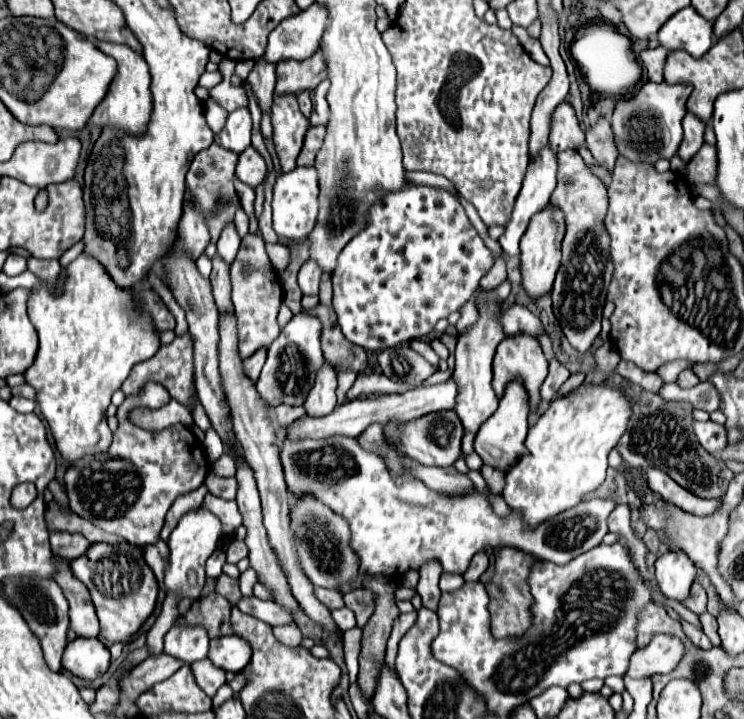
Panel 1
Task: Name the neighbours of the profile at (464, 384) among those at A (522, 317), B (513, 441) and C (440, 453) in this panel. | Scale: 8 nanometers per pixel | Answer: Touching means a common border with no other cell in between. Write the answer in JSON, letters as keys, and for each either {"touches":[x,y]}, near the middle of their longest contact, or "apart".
{"A":{"touches":[501,326]},"B":{"touches":[489,417]},"C":{"touches":[460,420]}}

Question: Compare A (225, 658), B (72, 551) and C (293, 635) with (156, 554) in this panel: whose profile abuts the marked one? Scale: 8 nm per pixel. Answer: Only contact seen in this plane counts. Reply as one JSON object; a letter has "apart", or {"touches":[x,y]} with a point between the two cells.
{"A":"apart","B":"apart","C":"apart"}

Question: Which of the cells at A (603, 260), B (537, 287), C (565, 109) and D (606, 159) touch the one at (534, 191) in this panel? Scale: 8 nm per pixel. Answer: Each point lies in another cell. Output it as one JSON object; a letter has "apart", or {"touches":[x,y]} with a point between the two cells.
{"A":{"touches":[556,178]},"B":{"touches":[527,229]},"C":{"touches":[552,148]},"D":"apart"}

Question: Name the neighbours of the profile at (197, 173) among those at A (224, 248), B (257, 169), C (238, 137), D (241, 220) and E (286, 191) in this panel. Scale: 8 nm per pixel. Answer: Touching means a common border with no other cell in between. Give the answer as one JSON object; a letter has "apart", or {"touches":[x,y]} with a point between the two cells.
{"A":{"touches":[223,229]},"B":{"touches":[236,164]},"C":{"touches":[226,148]},"D":{"touches":[234,213]},"E":"apart"}

